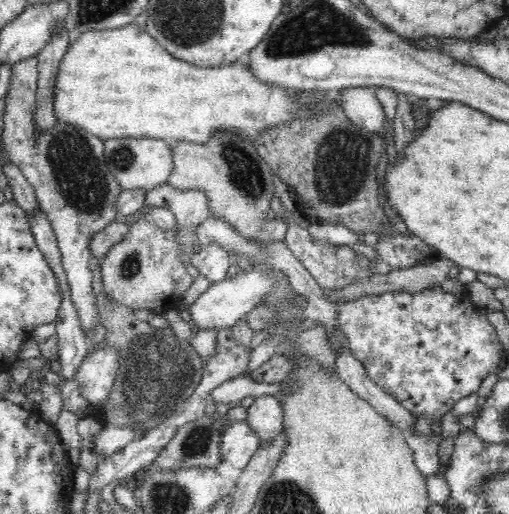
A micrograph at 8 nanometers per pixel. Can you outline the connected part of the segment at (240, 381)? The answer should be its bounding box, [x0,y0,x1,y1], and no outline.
[207,375,282,406]

